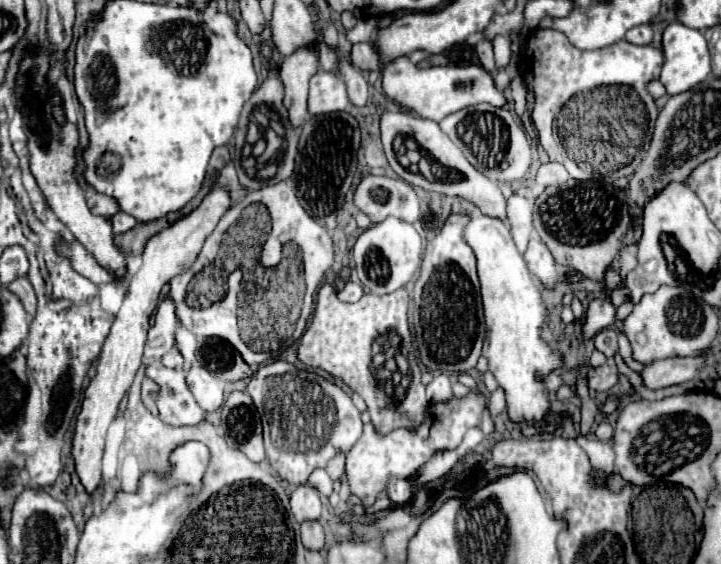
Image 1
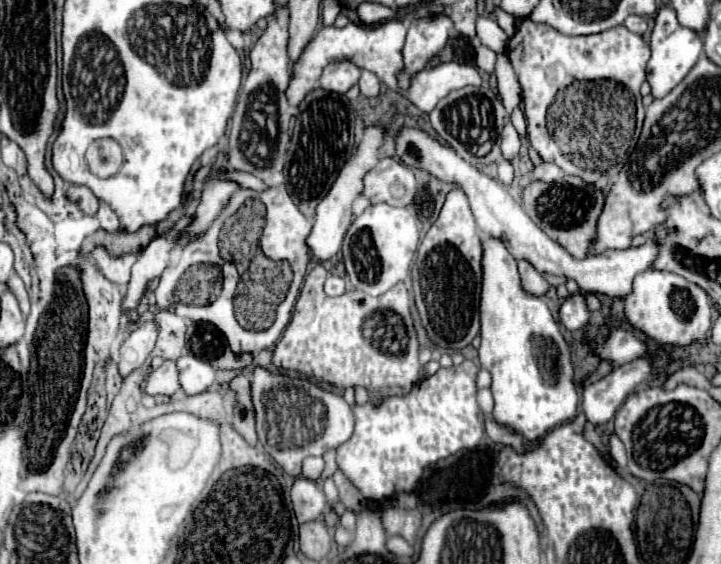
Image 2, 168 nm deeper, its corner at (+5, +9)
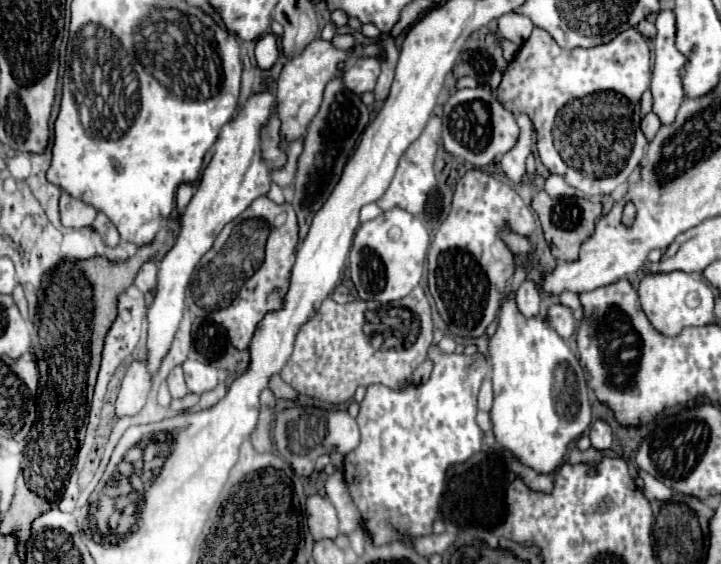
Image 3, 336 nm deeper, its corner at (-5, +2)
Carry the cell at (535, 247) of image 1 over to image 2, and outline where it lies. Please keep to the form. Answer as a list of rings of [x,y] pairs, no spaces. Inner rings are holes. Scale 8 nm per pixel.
[[[518,261],[518,271],[522,277],[522,287],[532,293],[532,295],[546,295],[550,291],[550,283],[546,283],[546,279],[542,279],[542,275],[538,275],[538,271],[534,271],[534,267],[530,267],[530,263],[526,261]]]

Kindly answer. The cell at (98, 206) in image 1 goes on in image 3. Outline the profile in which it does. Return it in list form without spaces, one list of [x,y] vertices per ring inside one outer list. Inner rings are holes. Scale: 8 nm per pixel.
[[[62,192],[62,196],[60,196],[60,222],[62,222],[62,226],[82,228],[82,226],[90,226],[94,222],[94,218],[96,218],[96,210],[92,206]]]

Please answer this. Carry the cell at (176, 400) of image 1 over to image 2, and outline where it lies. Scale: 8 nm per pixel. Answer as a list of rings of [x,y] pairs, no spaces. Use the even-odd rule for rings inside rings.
[[[164,361],[158,369],[154,369],[146,381],[144,391],[148,395],[166,395],[166,397],[174,397],[180,391],[180,383],[178,383],[178,371],[176,371],[176,363],[174,361]]]

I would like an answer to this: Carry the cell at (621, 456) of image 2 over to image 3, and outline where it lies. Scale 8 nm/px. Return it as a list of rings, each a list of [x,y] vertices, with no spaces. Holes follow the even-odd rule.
[[[640,472],[640,476],[644,478],[644,494],[646,494],[646,498],[648,498],[650,502],[652,502],[652,500],[662,500],[662,502],[666,502],[666,500],[670,500],[670,498],[674,496],[674,490],[672,490],[672,488],[664,486],[660,480],[652,478],[650,474]]]

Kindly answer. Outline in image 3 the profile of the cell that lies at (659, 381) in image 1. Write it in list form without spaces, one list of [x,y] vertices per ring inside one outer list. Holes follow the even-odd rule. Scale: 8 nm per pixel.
[[[596,420],[594,424],[592,424],[592,428],[590,428],[590,442],[592,442],[592,448],[596,448],[596,450],[608,450],[610,448],[610,444],[612,444],[612,430],[610,430],[610,426],[606,424],[606,422],[602,422],[602,420]]]

